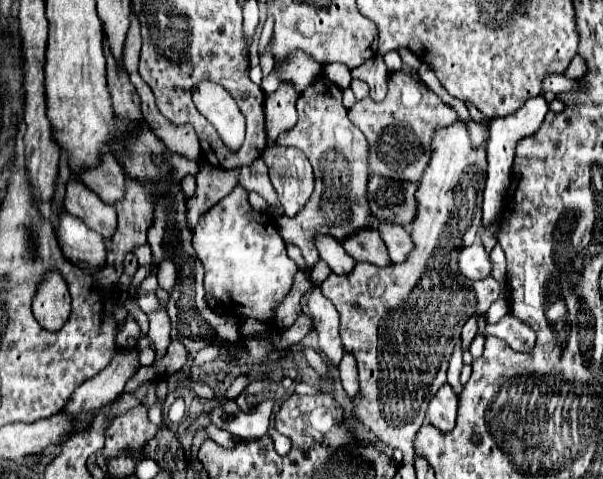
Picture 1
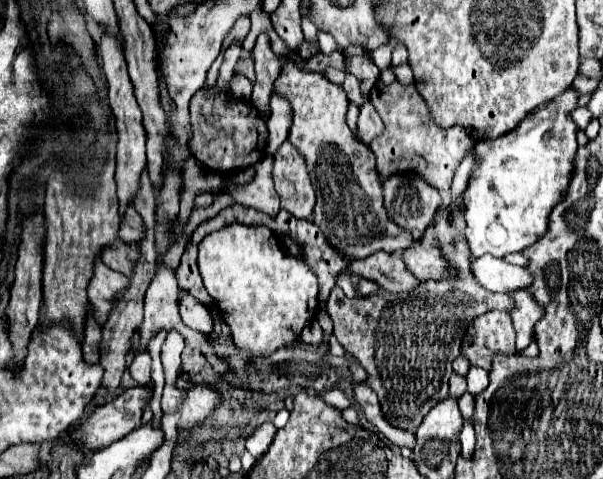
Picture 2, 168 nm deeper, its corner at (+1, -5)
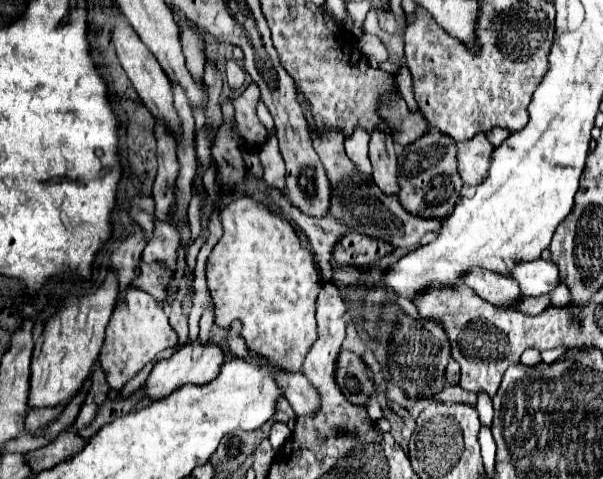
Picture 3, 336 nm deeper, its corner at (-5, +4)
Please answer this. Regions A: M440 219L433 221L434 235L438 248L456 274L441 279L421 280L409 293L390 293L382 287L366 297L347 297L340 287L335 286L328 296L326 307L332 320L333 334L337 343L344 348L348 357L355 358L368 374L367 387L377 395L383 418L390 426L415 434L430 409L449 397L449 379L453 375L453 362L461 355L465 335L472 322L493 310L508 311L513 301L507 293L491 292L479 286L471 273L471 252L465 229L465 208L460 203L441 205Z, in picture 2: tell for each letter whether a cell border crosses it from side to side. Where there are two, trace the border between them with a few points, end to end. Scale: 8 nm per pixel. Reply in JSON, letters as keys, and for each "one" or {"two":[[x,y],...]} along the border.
{"A":"one"}

